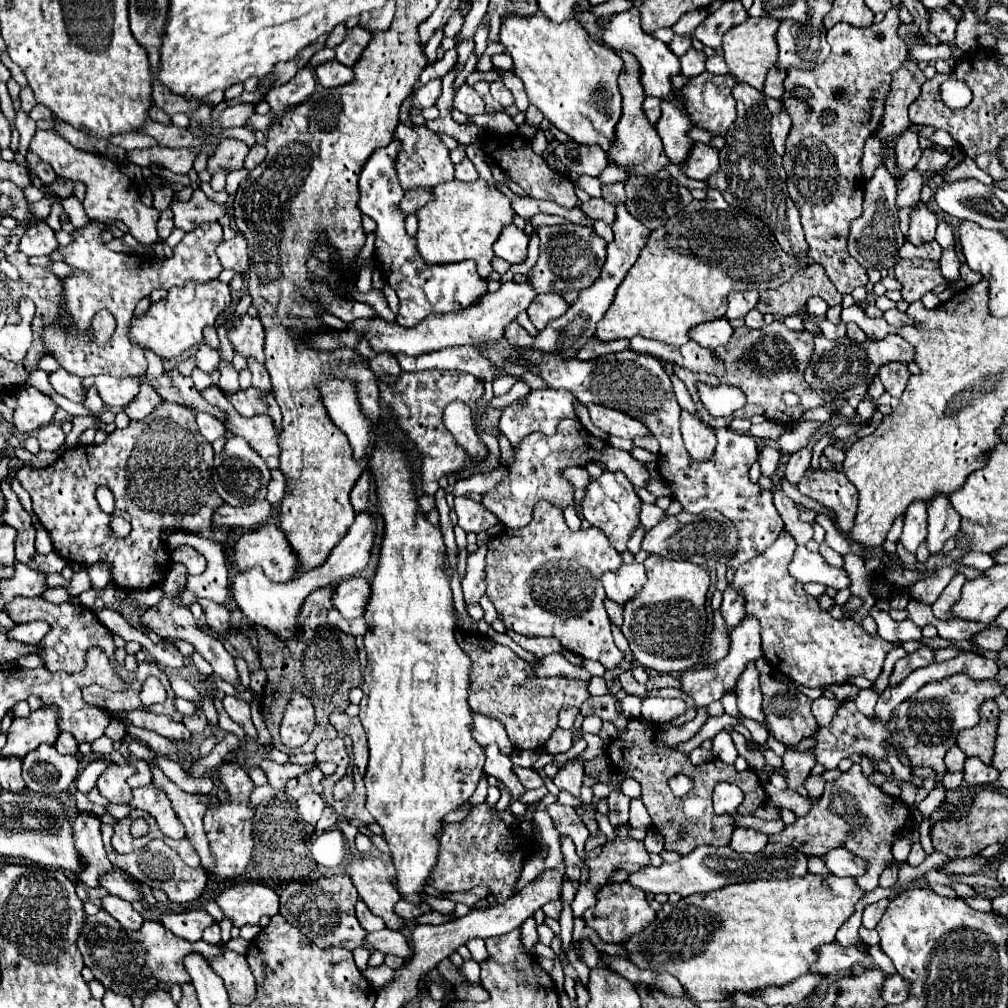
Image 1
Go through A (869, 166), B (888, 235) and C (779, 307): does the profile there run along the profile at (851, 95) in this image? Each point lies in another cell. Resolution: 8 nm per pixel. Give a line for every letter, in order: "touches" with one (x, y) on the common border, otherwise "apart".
A: touches (862, 156)
B: touches (850, 231)
C: touches (828, 277)

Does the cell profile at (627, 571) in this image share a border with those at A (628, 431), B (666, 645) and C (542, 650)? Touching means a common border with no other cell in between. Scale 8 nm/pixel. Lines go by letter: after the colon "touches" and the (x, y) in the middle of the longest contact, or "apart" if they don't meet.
A: apart
B: touches (643, 586)
C: apart

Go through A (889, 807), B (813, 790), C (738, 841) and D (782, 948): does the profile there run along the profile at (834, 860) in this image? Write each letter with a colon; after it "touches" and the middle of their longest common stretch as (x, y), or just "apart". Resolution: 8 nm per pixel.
A: touches (851, 853)
B: apart
C: apart
D: touches (842, 876)

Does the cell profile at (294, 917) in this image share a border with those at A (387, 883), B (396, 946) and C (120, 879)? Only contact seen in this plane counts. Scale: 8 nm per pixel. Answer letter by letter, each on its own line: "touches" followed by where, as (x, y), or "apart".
A: touches (351, 881)
B: touches (368, 943)
C: apart

